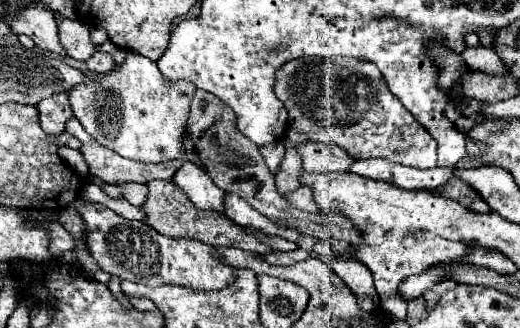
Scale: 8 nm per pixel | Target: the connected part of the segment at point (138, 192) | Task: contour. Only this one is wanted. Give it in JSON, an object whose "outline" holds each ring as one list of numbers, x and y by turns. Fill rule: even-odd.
{"outline":[[122,183,120,189,122,189,124,199,128,199,132,205,136,207,144,205,146,195,148,195,148,187,144,183]]}

